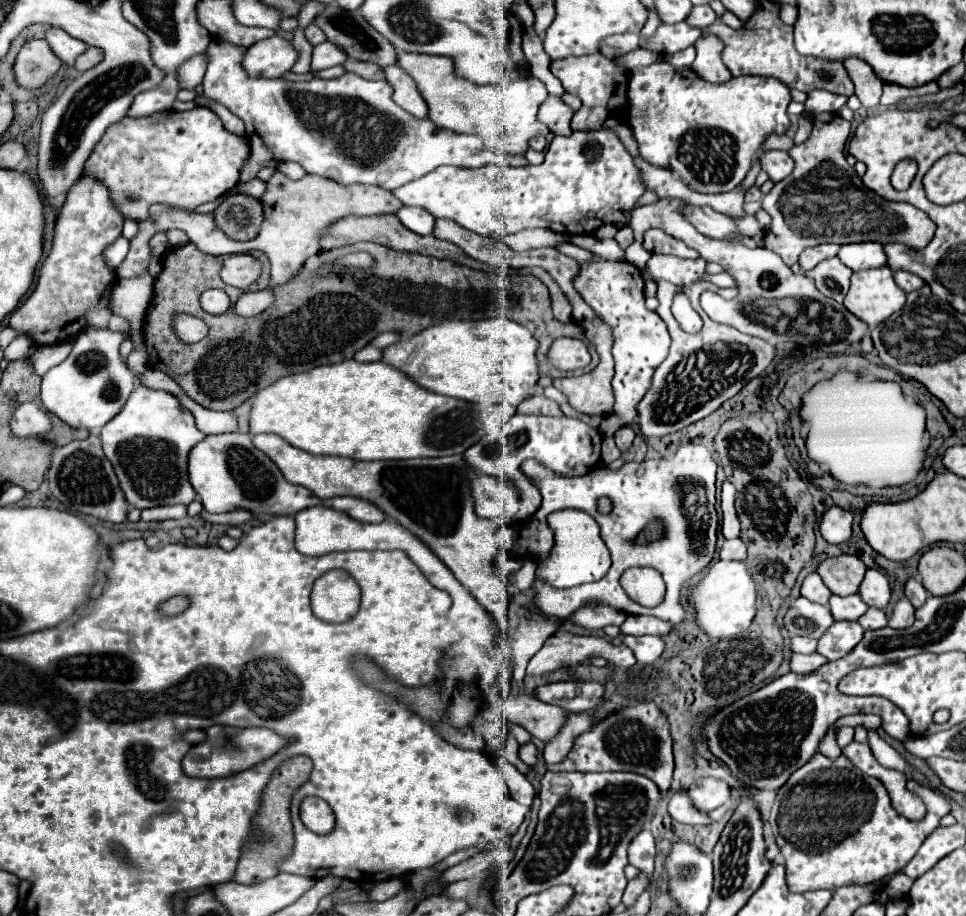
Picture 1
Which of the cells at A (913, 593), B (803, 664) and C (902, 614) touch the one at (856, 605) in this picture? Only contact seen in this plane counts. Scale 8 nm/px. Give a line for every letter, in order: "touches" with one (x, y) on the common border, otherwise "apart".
A: apart
B: apart
C: apart

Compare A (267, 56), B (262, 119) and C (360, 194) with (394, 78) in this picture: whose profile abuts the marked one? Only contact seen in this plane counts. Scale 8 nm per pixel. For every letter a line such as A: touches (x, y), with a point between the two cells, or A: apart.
A: apart
B: touches (399, 105)
C: apart

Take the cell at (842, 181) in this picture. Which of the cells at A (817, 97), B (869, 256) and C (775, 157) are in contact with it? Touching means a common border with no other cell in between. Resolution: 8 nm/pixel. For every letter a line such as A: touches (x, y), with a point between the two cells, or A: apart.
A: touches (823, 112)
B: touches (863, 242)
C: touches (792, 168)

